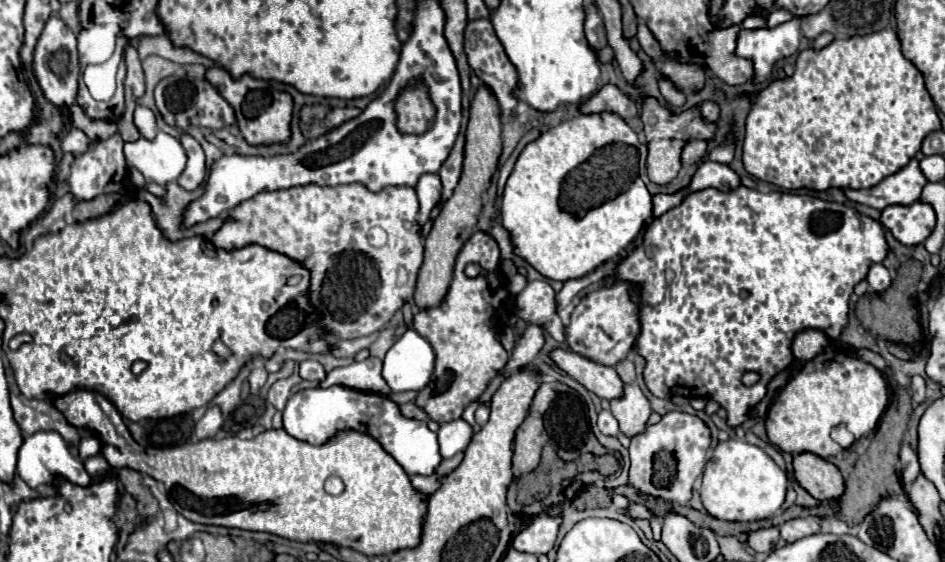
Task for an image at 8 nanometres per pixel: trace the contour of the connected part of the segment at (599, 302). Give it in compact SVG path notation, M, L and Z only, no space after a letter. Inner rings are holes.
M617 280L611 286L587 294L573 310L571 324L567 326L569 348L593 362L601 362L603 366L615 366L621 362L633 350L639 336L639 304L631 294L635 288L637 284L633 282Z

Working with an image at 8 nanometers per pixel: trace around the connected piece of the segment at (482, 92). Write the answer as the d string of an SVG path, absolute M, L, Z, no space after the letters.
M479 86L475 98L471 100L471 118L467 126L467 142L465 142L465 164L463 174L459 178L453 196L443 204L441 214L435 218L435 224L425 240L425 260L417 276L415 288L415 306L419 310L427 310L439 306L445 300L449 290L449 282L453 276L455 258L465 244L465 240L475 232L477 218L481 214L481 196L491 186L491 176L497 170L497 160L501 156L501 112L495 96L487 86Z

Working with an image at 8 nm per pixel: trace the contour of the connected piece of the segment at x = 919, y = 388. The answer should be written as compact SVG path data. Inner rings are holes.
M913 376L911 378L911 396L917 404L921 404L925 400L925 392L927 392L927 386L925 386L925 380L921 376Z

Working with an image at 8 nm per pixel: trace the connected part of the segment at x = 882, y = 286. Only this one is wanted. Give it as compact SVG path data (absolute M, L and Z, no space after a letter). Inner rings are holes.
M873 264L869 274L867 274L867 282L869 286L875 290L875 292L883 292L889 288L891 284L891 278L889 278L889 272L883 264Z

